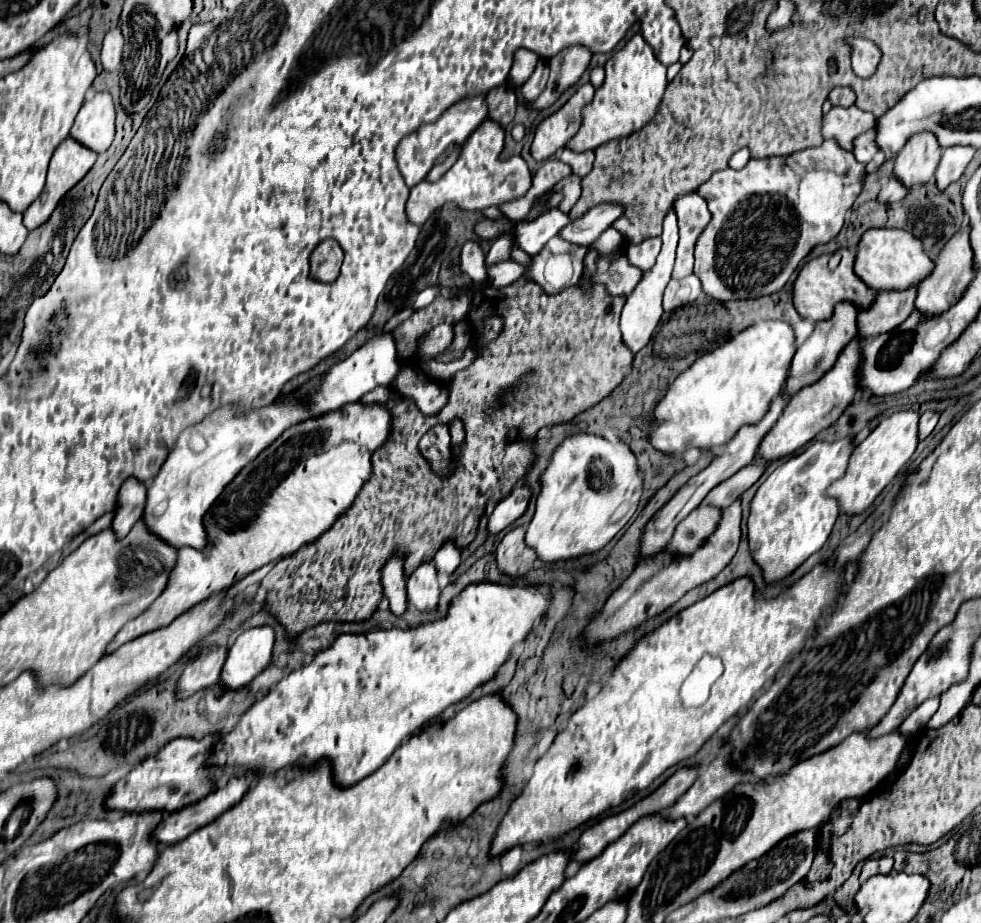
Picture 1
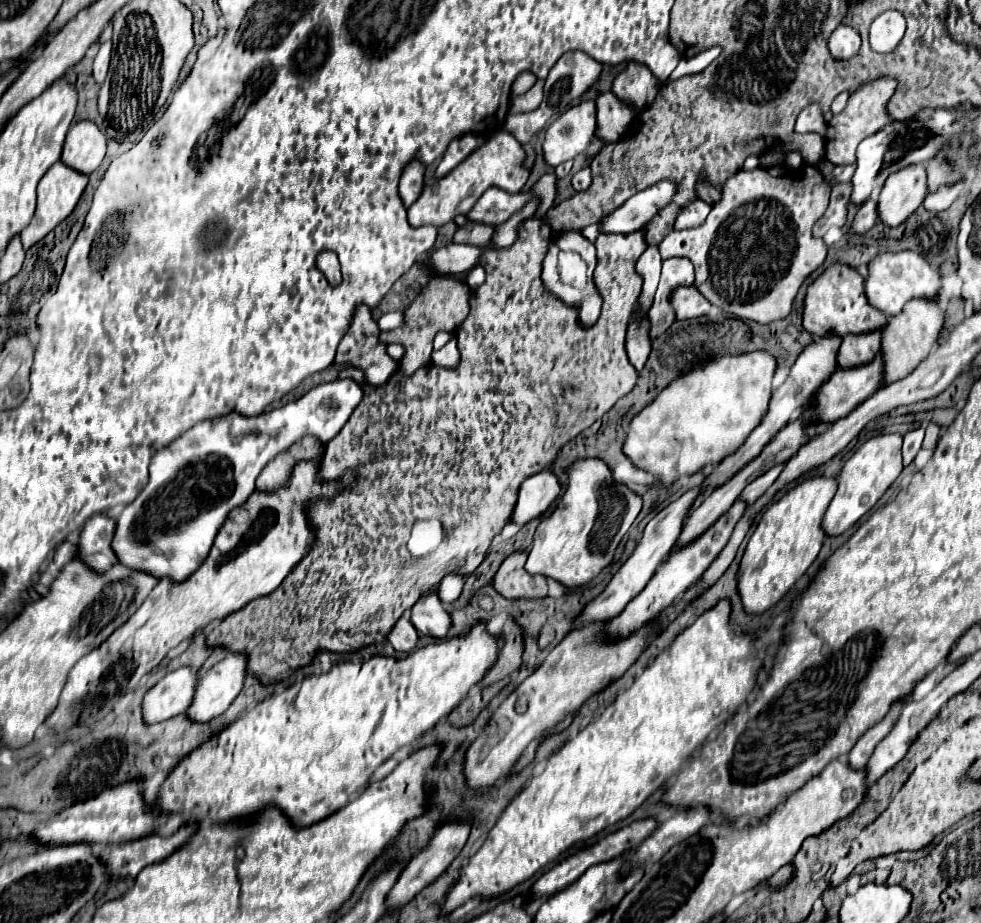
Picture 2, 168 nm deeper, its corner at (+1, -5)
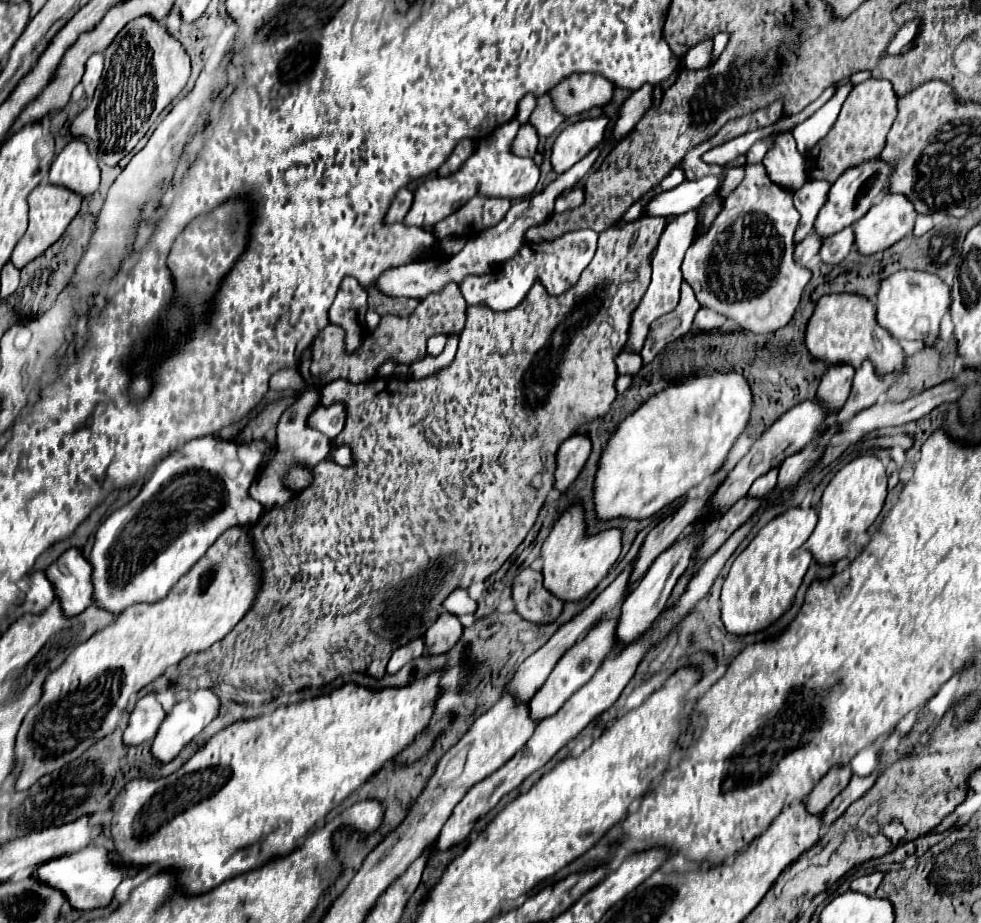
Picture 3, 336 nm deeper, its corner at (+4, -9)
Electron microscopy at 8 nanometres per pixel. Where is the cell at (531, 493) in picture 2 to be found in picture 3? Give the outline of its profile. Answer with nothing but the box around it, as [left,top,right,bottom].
[554,435,590,493]

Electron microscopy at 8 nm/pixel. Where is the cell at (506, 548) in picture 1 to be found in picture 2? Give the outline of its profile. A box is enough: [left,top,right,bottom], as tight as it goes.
[493,553,547,599]

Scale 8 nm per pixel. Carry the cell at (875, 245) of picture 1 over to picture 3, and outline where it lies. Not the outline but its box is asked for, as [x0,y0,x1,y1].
[876,269,950,345]

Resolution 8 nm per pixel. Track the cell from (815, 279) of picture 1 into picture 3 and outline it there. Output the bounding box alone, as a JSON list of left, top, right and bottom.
[804,293,906,373]

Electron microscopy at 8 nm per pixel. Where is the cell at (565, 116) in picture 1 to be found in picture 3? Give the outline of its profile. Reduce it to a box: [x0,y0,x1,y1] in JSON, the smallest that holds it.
[550,117,608,173]

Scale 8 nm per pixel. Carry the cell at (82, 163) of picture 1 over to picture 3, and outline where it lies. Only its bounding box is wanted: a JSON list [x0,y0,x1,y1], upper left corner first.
[12,183,82,269]

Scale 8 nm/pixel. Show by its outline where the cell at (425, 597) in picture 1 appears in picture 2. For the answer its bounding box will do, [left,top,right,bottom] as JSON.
[411,593,451,639]

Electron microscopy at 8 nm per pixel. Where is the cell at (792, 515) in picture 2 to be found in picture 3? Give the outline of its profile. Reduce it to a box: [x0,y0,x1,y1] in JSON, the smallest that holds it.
[722,507,818,635]

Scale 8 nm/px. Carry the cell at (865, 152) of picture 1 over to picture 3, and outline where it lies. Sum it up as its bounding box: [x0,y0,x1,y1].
[794,181,832,243]

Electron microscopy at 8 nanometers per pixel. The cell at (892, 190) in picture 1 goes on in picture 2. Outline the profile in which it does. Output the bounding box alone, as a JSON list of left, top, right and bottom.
[851,199,877,235]

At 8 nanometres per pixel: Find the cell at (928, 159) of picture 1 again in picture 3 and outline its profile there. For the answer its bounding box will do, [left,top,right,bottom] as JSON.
[854,193,916,255]

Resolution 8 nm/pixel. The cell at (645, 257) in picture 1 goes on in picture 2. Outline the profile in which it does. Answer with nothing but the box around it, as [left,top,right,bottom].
[637,165,831,325]

